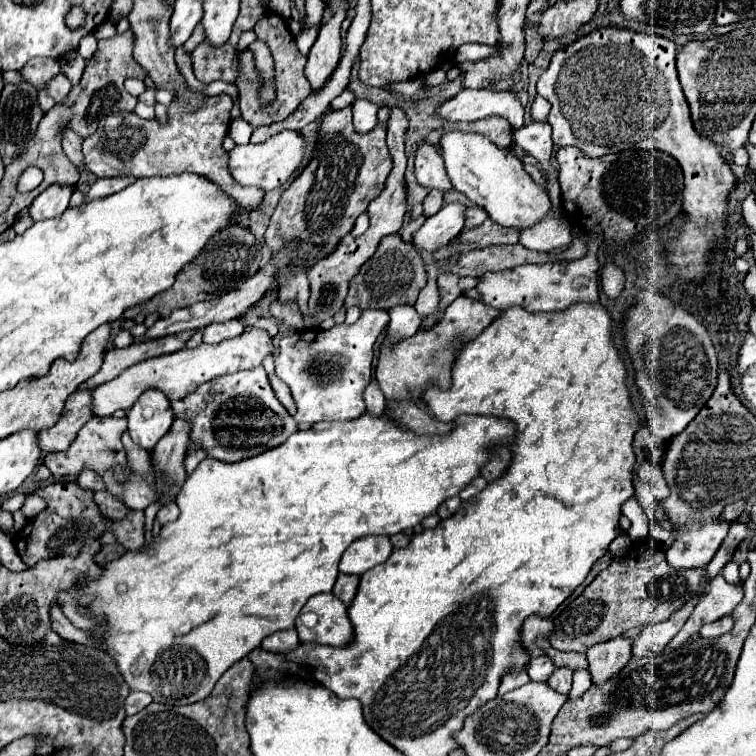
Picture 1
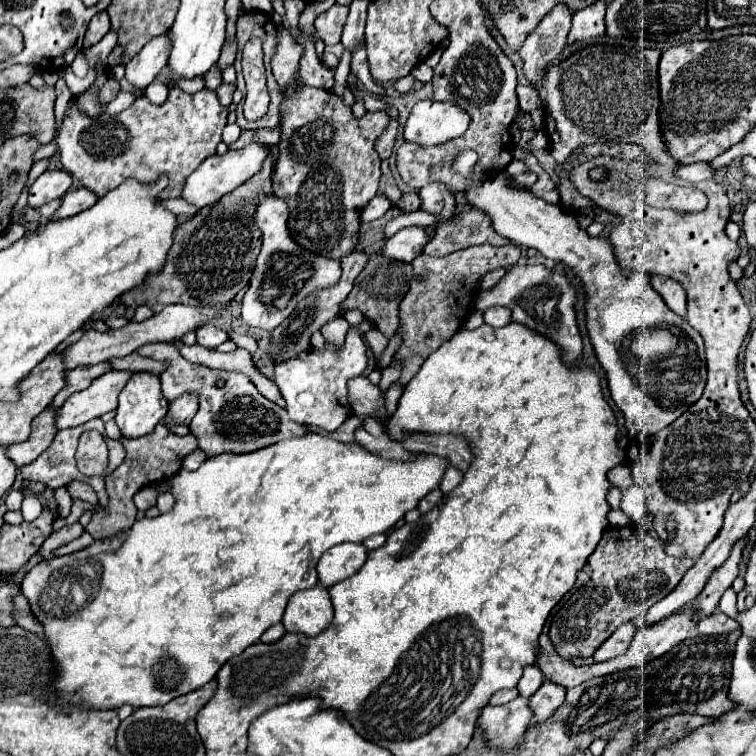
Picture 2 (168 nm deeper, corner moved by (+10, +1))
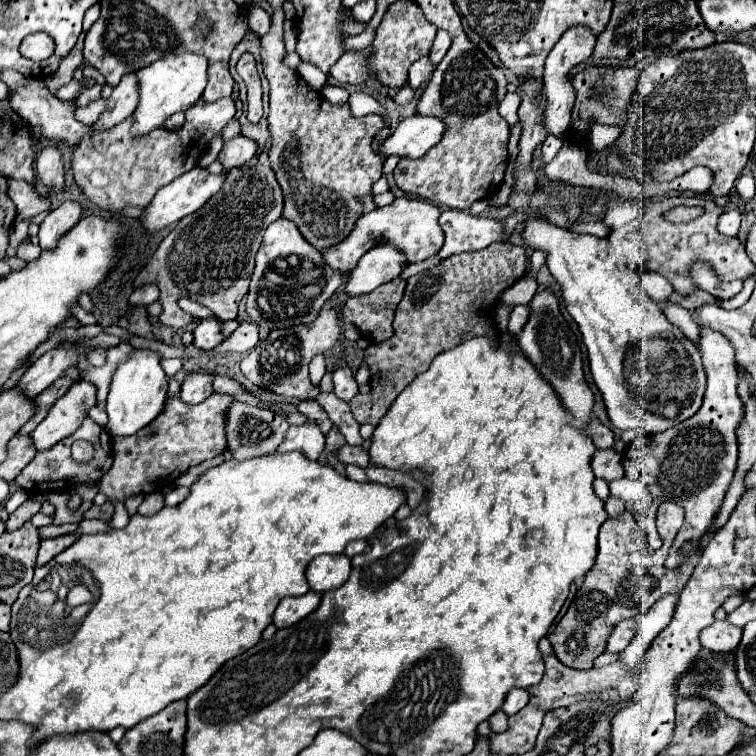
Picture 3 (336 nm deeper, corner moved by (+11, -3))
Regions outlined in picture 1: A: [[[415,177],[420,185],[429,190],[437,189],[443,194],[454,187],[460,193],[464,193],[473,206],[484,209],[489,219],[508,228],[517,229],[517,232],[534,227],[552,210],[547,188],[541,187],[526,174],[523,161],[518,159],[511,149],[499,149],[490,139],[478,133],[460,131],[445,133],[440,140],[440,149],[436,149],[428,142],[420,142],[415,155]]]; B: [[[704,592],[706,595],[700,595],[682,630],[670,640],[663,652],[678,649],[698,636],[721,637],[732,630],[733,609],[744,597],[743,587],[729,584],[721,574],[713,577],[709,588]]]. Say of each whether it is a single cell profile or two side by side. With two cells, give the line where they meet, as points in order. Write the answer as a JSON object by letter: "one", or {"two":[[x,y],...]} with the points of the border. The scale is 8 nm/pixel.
{"A":{"two":[[440,149],[440,156],[444,163],[448,180],[453,186]]},"B":{"two":[[732,614],[725,614],[716,620],[707,622],[698,631],[699,635]]}}

